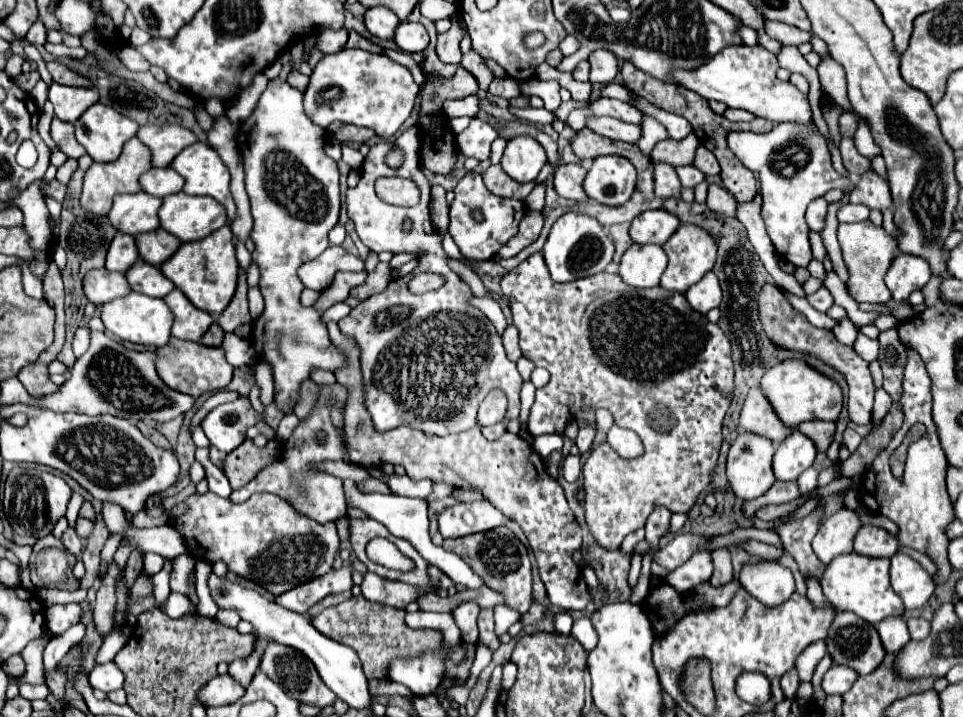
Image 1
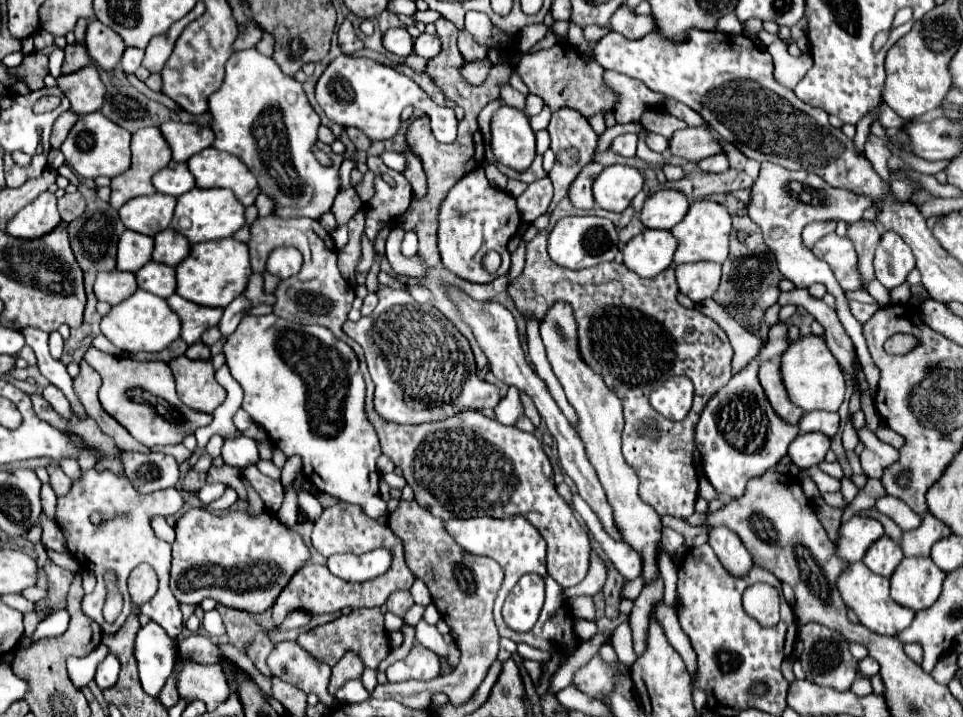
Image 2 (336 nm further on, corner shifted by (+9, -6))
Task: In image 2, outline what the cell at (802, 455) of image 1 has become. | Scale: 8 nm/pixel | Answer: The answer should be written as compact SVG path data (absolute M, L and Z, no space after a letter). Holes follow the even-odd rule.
M811 432L811 434L799 434L789 444L787 456L797 468L807 468L823 462L827 450L829 450L829 438L825 434Z

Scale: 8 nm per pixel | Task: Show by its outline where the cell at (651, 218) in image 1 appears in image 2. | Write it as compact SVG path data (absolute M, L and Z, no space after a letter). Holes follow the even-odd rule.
M661 190L645 200L639 218L645 228L669 230L687 214L687 208L689 200L681 192Z

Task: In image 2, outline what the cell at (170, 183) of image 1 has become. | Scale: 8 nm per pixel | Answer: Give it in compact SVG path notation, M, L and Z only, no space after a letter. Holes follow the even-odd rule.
M169 162L165 168L161 168L153 176L153 186L161 194L169 194L169 196L175 196L177 198L177 196L189 192L195 186L195 178L187 170L185 164Z

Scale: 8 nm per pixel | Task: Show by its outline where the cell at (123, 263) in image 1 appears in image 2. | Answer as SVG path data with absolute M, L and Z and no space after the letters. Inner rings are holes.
M125 230L117 244L117 270L137 272L151 260L153 238L133 230Z

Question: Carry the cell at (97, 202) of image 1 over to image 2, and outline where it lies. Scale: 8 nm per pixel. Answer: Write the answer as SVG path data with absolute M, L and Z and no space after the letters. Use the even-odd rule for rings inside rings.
M141 128L141 130L137 130L133 134L133 138L131 138L131 150L133 150L133 160L131 160L129 170L125 170L123 174L111 178L111 200L109 200L109 204L115 210L119 210L127 200L131 200L135 196L153 194L155 188L151 184L151 176L157 170L161 170L163 166L167 166L169 160L171 160L171 150L169 150L165 138L159 134L157 128Z

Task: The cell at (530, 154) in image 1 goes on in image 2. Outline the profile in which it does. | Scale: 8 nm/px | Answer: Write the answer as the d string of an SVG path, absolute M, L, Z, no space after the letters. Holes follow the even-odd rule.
M501 106L491 120L491 134L491 150L503 166L517 172L525 172L531 166L535 158L535 132L529 126L529 116L519 114L519 110L511 110L509 106Z

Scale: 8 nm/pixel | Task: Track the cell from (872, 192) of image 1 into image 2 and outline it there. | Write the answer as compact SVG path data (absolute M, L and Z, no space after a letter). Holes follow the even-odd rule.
M861 218L853 224L849 224L847 236L855 244L855 250L859 256L859 272L861 272L863 284L867 288L867 282L873 278L873 254L881 240L881 232L873 220Z

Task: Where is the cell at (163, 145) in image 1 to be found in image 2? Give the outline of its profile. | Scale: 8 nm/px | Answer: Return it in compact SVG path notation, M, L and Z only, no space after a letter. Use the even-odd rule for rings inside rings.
M165 122L159 130L171 146L175 162L187 162L193 154L209 148L215 140L211 128L201 128L189 122Z

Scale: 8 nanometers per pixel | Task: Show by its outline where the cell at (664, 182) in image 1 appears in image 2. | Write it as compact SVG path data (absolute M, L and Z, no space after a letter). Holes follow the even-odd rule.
M623 134L623 136L617 136L609 150L613 150L615 154L619 156L625 156L625 158L633 158L635 156L635 150L637 150L637 134Z

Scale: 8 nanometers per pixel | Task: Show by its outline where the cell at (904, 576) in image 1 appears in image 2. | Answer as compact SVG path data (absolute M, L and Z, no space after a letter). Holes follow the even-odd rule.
M903 558L901 564L895 568L895 572L891 576L891 598L897 604L901 604L905 608L911 608L915 612L925 610L941 594L943 578L945 578L945 572L939 570L931 558Z

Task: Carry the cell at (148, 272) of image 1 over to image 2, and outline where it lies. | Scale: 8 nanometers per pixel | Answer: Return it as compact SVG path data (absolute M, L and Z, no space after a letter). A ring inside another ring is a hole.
M149 262L135 272L135 278L141 290L147 290L155 296L169 298L171 294L175 294L175 270L171 266Z

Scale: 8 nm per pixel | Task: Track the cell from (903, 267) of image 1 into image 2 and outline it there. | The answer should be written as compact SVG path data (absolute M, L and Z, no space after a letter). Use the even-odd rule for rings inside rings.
M885 232L875 252L875 276L887 288L897 288L907 280L907 274L915 268L915 256L911 248L899 238L899 234Z

